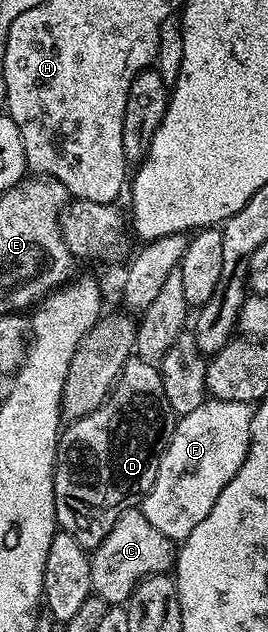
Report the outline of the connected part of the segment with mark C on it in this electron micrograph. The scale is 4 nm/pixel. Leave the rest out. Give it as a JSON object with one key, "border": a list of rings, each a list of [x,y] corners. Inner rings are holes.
{"border":[[[140,507],[127,509],[115,522],[115,526],[98,548],[92,549],[89,565],[91,566],[91,582],[96,595],[102,596],[110,606],[128,605],[137,583],[149,576],[160,576],[168,573],[175,564],[174,541],[160,533],[144,516]]]}

